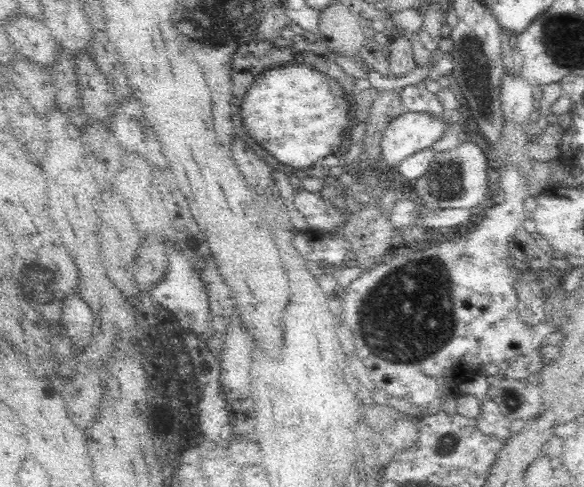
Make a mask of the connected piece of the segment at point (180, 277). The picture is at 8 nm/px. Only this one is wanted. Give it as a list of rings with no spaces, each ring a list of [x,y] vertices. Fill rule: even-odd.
[[[161,243],[160,246],[168,256],[169,268],[167,268],[167,274],[163,276],[163,280],[147,293],[147,301],[159,304],[165,307],[165,310],[169,310],[170,314],[180,321],[179,326],[185,331],[205,340],[216,339],[215,330],[211,328],[209,322],[209,300],[211,298],[209,298],[207,290],[203,288],[203,280],[197,278],[197,272],[195,272],[195,268],[191,268],[191,262],[185,256],[181,256],[177,250],[173,250],[175,246]]]

